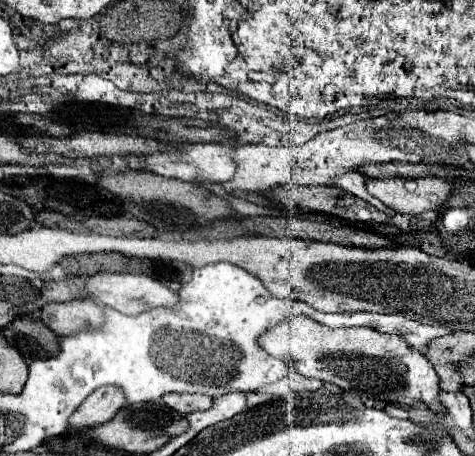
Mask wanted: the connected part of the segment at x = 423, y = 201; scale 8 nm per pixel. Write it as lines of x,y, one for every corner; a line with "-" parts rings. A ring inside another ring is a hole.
435,176
425,178
367,178
367,192
401,214
437,210
451,194
451,186

